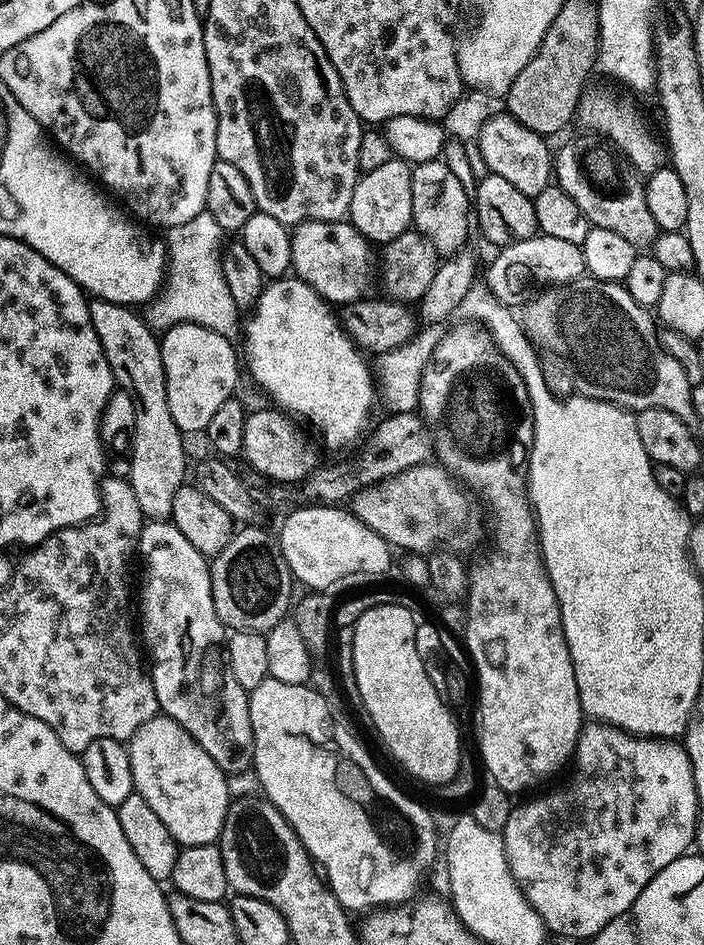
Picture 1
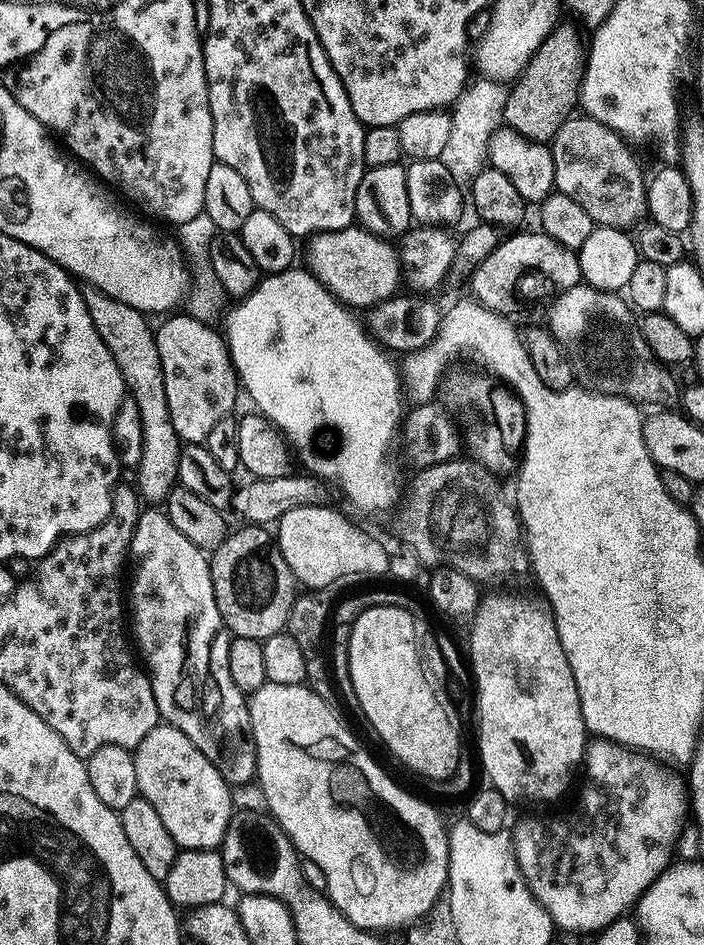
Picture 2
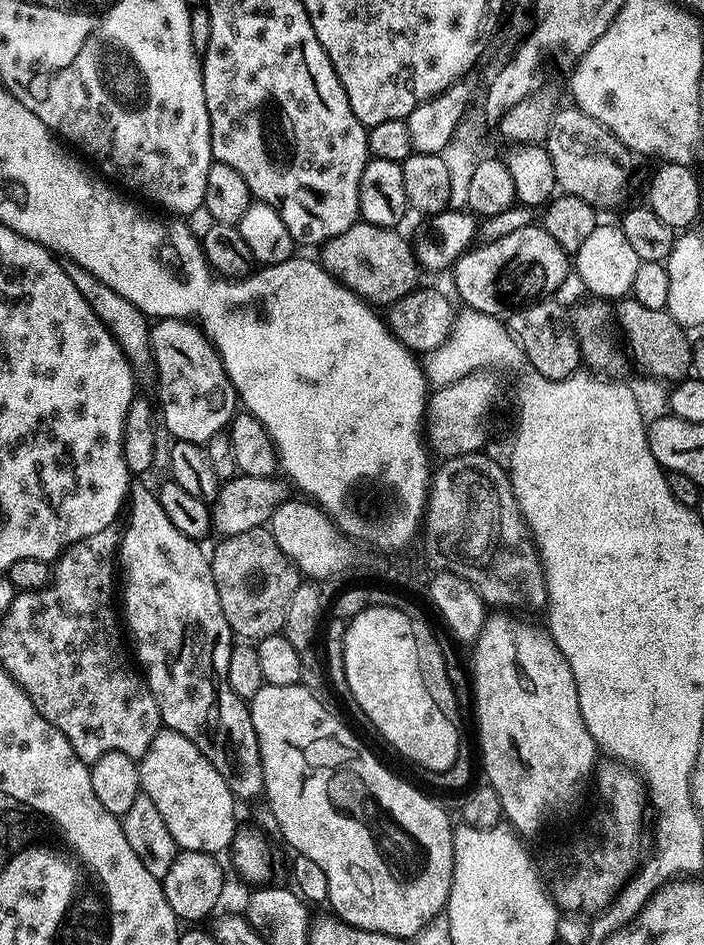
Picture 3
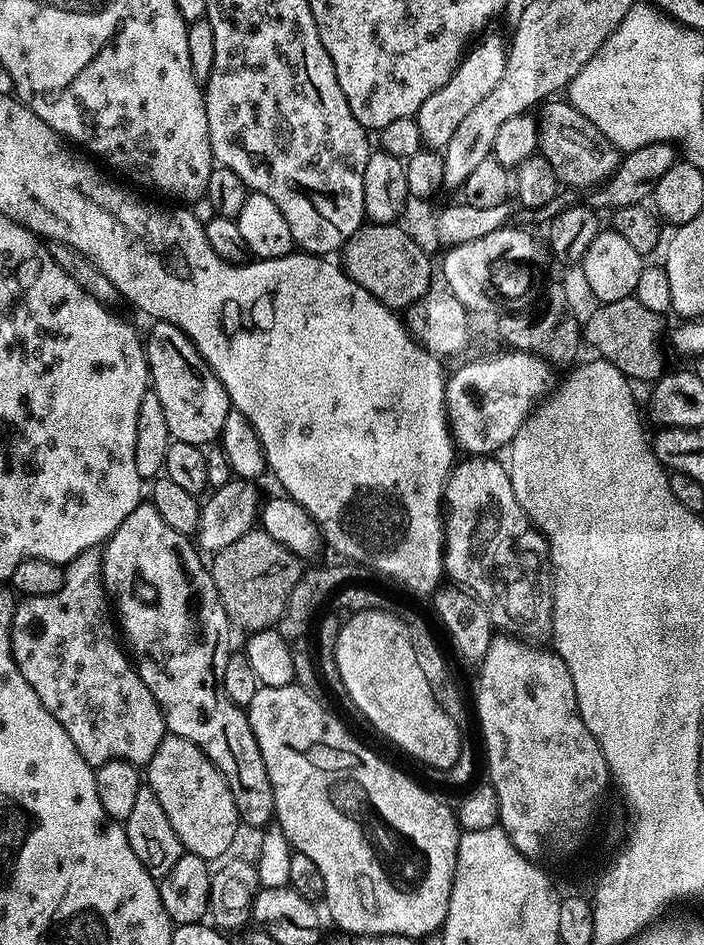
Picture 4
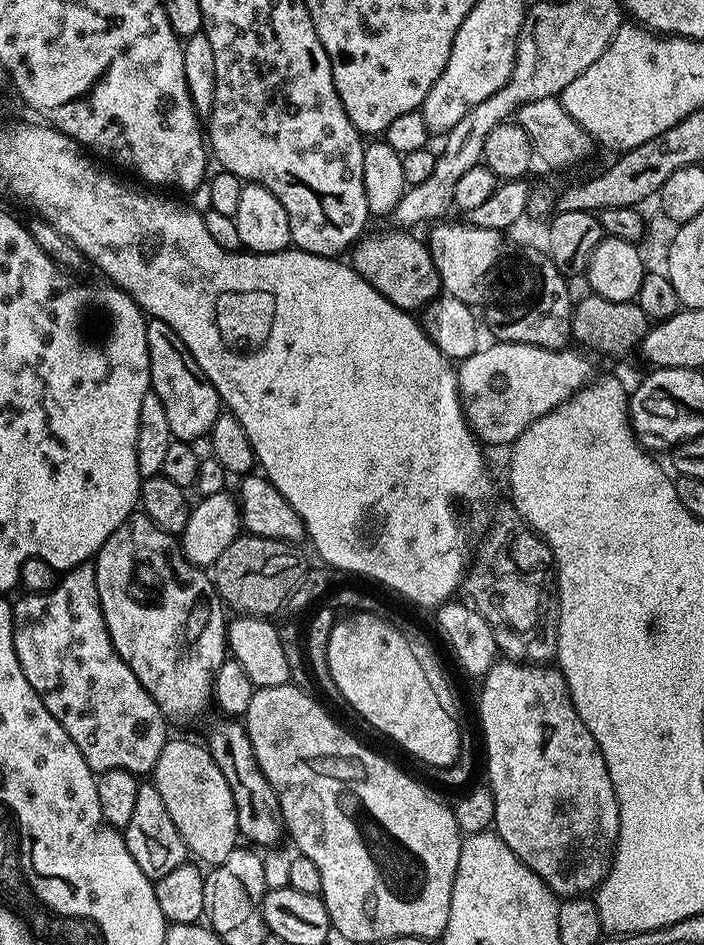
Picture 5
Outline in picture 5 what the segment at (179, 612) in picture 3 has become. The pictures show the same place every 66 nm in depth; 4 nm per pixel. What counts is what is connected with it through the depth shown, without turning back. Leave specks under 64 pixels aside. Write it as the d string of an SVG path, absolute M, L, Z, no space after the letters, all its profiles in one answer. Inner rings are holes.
M133 514L124 520L122 526L106 538L94 563L104 621L120 657L134 670L138 682L142 682L150 698L154 698L165 720L176 725L202 719L208 707L213 707L214 674L226 659L226 608L211 575L188 560L181 541L173 533L162 530L145 514ZM224 718L212 728L212 733L206 739L208 752L214 758L218 770L222 770L222 778L230 786L230 794L234 794L234 806L236 807L236 826L241 837L244 836L253 845L275 845L276 839L282 836L282 817L280 814L280 800L276 797L274 786L262 774L258 766L258 758L254 754L254 746L248 737L247 727L240 724L239 719Z

